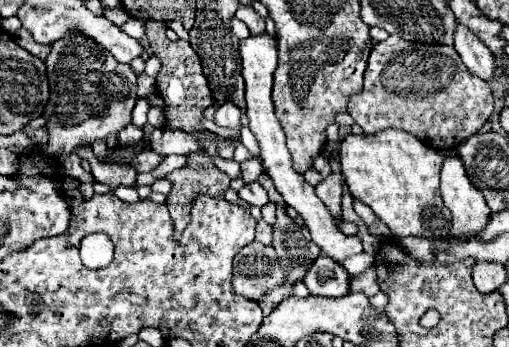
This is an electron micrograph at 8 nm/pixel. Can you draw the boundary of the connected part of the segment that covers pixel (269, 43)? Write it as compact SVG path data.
M267 32L257 34L257 36L251 34L249 38L239 42L239 52L241 52L243 78L245 78L245 102L247 102L249 128L255 134L255 138L259 140L261 162L263 162L263 168L267 170L267 174L271 176L275 188L281 192L287 206L291 206L299 212L299 216L305 222L305 228L311 234L313 244L317 244L325 256L329 256L329 258L333 258L335 262L341 264L345 258L349 258L353 254L361 254L363 252L361 238L357 234L355 236L343 234L335 226L327 206L315 196L315 188L309 186L305 182L305 178L291 168L291 156L289 156L287 146L285 146L285 134L283 134L283 128L281 128L281 124L279 124L279 120L273 112L273 98L271 98L273 72L277 68L277 40L273 36L269 36Z

